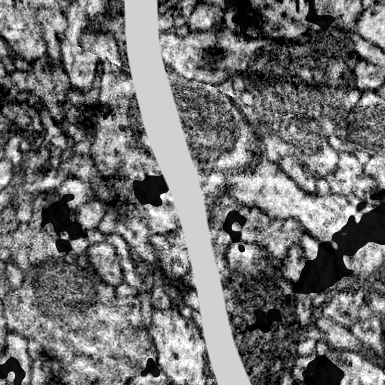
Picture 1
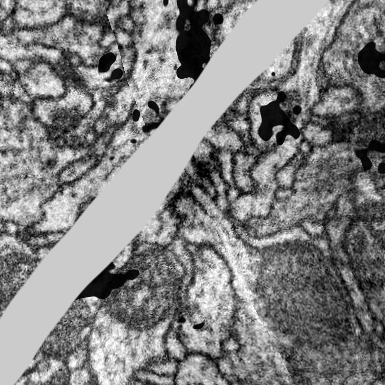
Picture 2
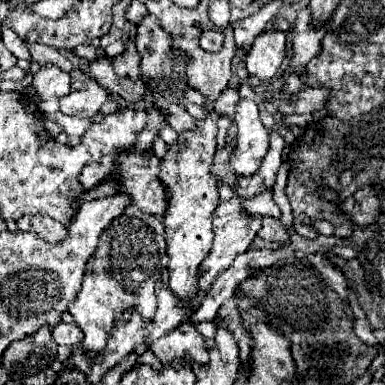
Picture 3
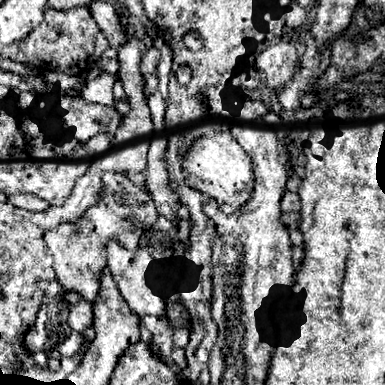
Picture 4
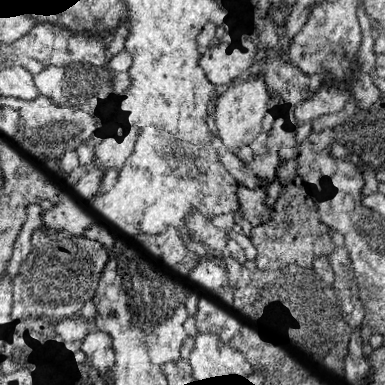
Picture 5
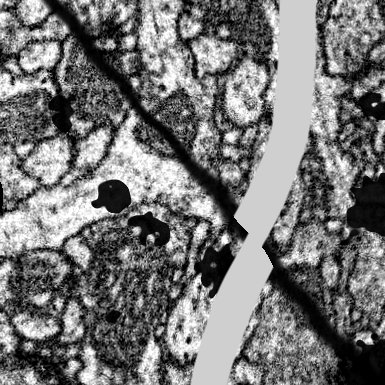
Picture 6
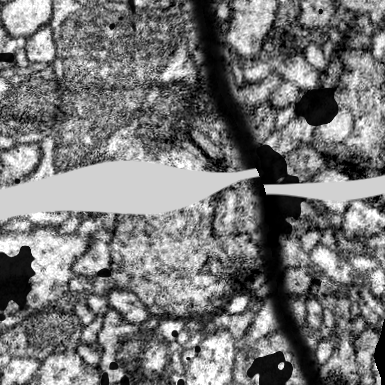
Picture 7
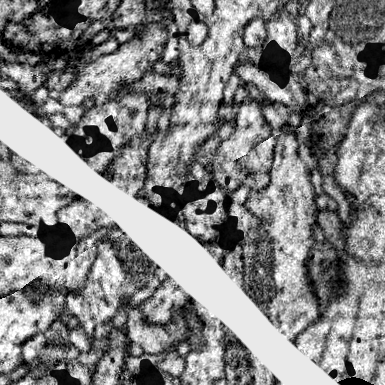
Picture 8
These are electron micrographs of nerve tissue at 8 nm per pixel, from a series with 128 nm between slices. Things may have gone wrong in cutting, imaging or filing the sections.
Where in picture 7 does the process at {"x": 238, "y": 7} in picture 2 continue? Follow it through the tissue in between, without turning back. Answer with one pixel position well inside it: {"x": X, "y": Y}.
{"x": 123, "y": 70}

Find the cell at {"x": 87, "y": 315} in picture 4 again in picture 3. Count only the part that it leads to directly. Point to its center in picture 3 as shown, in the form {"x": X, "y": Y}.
{"x": 64, "y": 334}

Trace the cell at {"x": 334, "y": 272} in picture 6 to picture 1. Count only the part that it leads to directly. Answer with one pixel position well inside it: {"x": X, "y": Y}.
{"x": 14, "y": 277}

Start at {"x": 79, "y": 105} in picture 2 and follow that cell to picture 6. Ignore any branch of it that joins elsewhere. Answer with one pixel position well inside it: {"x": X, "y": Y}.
{"x": 23, "y": 109}

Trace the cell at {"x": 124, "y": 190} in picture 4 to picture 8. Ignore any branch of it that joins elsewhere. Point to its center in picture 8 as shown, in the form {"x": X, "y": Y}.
{"x": 127, "y": 256}

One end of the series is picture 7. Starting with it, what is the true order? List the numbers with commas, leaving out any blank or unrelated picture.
7, 1, 6, 5, 2, 3, 8, 4

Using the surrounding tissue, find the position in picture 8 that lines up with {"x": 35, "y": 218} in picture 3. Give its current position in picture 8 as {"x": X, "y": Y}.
{"x": 20, "y": 228}

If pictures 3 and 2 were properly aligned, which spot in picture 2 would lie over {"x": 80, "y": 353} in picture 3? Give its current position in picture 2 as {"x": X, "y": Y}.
{"x": 94, "y": 375}

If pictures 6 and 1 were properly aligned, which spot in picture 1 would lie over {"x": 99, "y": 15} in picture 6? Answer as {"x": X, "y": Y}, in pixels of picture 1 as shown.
{"x": 279, "y": 12}

